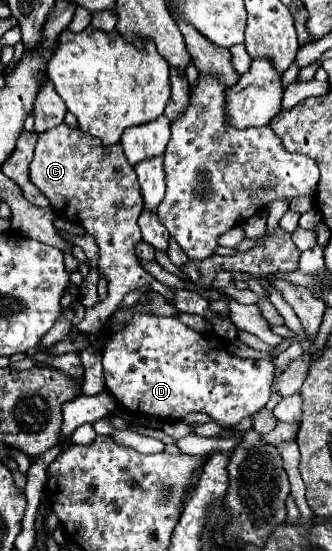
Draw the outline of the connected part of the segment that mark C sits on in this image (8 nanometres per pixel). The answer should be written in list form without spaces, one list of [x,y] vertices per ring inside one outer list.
[[[61,124],[49,132],[39,134],[35,158],[29,166],[29,178],[49,198],[49,204],[59,218],[79,224],[85,234],[95,238],[99,246],[97,272],[105,276],[109,296],[101,304],[95,304],[87,310],[85,320],[79,324],[79,332],[99,334],[105,320],[133,290],[141,292],[143,288],[151,288],[159,292],[168,303],[171,302],[171,289],[145,272],[135,256],[135,246],[141,242],[137,218],[143,212],[143,198],[135,170],[127,164],[119,144],[103,146],[97,138]]]

